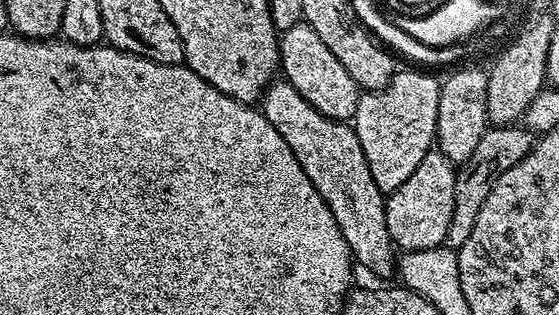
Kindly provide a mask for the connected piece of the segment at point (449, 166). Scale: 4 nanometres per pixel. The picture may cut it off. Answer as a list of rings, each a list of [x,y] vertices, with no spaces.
[[[431,150],[423,162],[419,162],[411,178],[407,178],[399,190],[386,195],[387,230],[402,253],[431,250],[444,245],[447,226],[451,226],[451,214],[455,210],[456,181],[457,168],[440,150]]]

